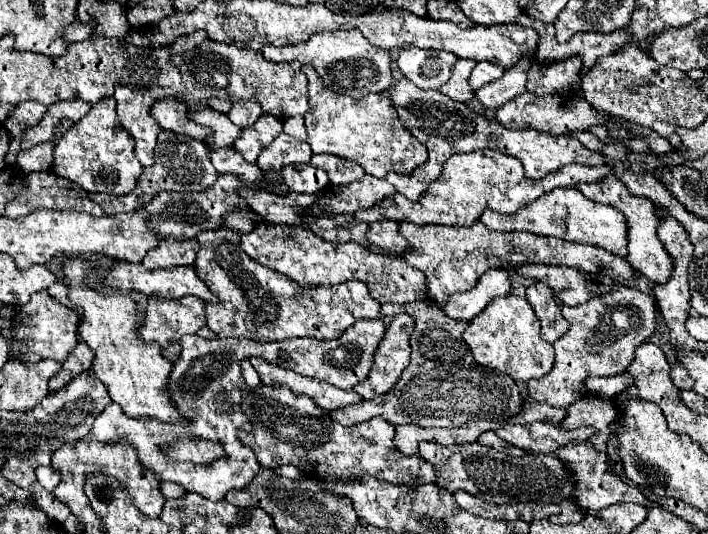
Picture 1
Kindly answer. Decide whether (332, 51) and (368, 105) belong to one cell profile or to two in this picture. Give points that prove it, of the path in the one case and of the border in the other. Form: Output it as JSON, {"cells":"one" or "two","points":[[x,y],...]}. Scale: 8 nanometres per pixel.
{"cells":"two","points":[[302,65],[313,65],[317,69],[319,76],[323,79],[324,85],[341,94],[346,94],[353,98],[363,98],[367,94],[385,93]]}

